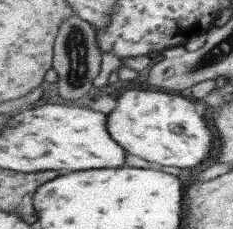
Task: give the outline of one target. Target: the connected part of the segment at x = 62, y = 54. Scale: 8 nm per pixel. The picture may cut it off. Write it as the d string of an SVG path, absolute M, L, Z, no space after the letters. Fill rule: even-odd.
M80 16L70 17L68 21L62 21L60 29L62 35L56 43L53 67L59 75L59 93L68 101L80 101L95 87L94 81L103 67L103 53L98 46L96 29L89 21Z

